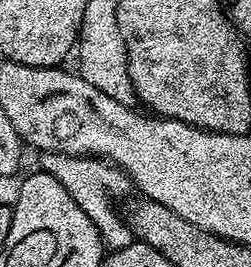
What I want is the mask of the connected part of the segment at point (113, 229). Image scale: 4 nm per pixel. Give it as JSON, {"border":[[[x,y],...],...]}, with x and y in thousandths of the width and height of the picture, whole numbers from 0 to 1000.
{"border":[[[179,569],[155,596],[155,625],[215,667],[231,667],[231,682],[247,682],[247,697],[263,697],[279,742],[295,742],[295,757],[311,757],[311,772],[327,772],[327,787],[343,787],[359,831],[375,831],[375,846],[398,869],[398,891],[414,903],[418,933],[498,929],[506,914],[530,910],[526,861],[510,850],[498,813],[482,798],[474,809],[446,783],[446,760],[474,734],[502,730],[510,704],[518,708],[510,659],[482,629],[394,592],[255,584],[243,569]]]}

